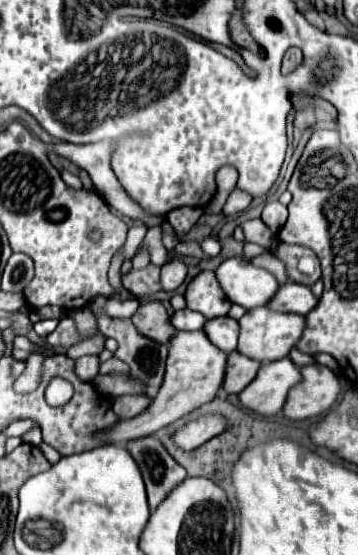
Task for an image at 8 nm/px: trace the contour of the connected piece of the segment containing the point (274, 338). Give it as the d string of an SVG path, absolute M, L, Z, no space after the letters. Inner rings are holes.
M254 307L246 311L246 315L240 319L240 341L238 351L246 357L252 357L256 361L268 363L282 357L288 357L290 349L302 339L306 331L306 317L296 313L282 313L268 307Z

